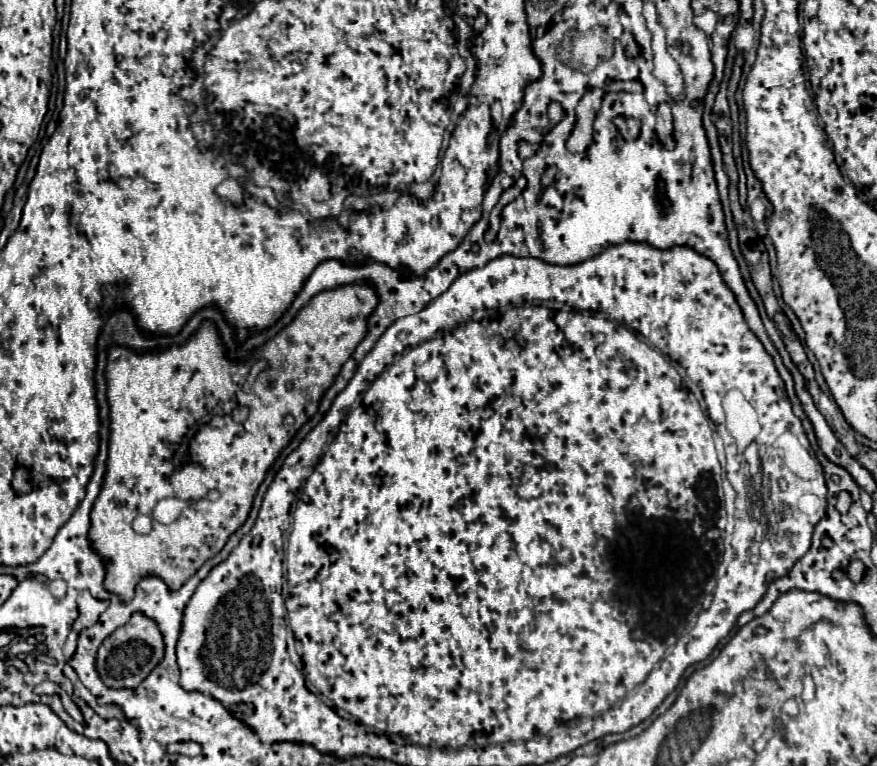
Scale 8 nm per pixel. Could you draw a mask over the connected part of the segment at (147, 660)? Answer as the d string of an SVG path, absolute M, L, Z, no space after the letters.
M134 613L126 625L118 627L110 637L104 639L96 655L96 669L106 687L112 689L138 687L146 679L146 675L162 661L162 657L164 641L156 623L142 613Z

